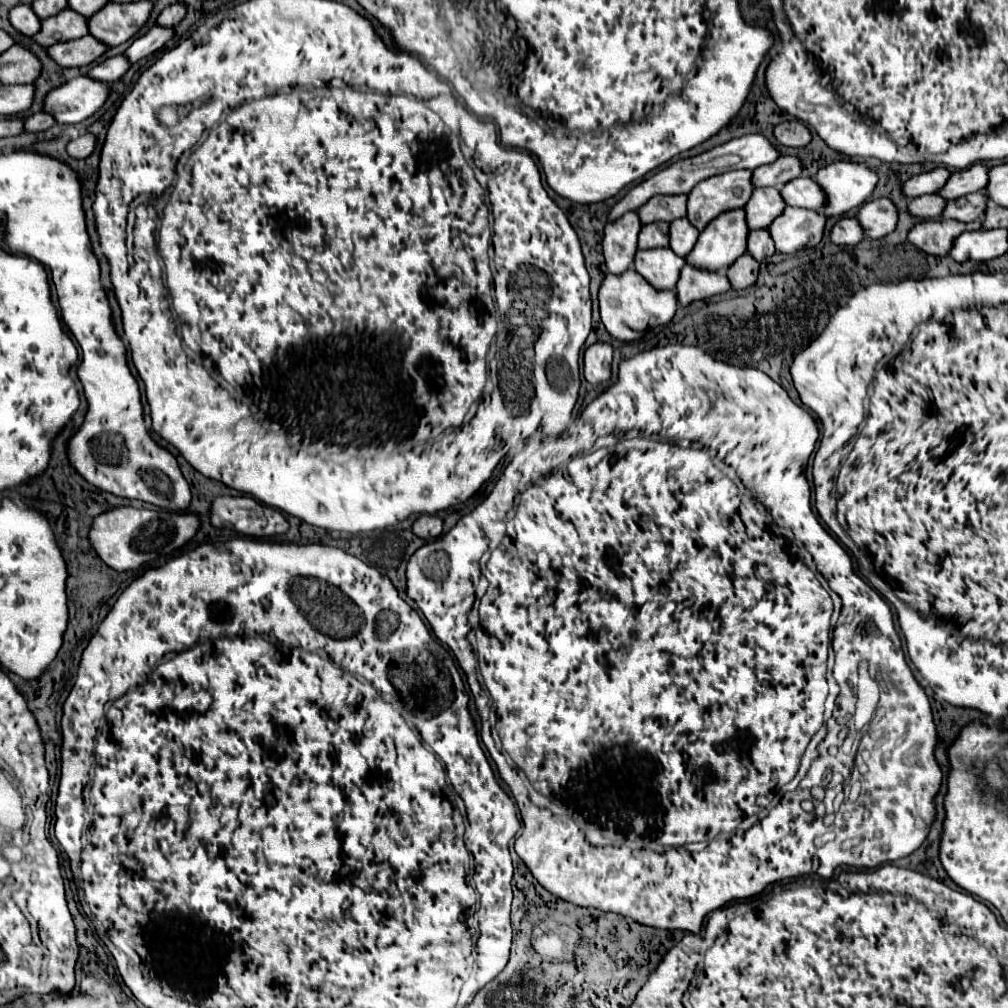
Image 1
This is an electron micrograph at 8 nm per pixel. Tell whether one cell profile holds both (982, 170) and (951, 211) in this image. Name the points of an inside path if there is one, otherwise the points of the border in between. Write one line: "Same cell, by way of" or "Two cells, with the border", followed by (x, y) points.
Two cells, with the border (946, 200), (958, 199), (958, 197), (963, 197), (969, 195), (970, 193), (975, 193), (978, 191), (985, 192)

